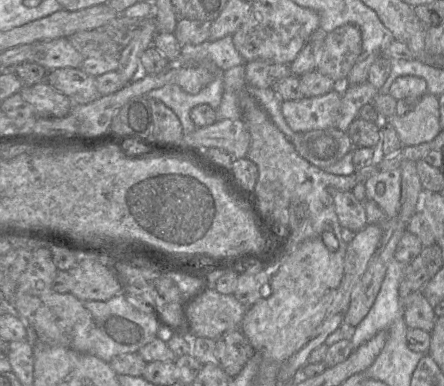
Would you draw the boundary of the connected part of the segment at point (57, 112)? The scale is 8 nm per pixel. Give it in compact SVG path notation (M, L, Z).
M47 81L32 86L24 85L19 93L33 106L38 117L62 118L68 115L73 107L72 101Z

